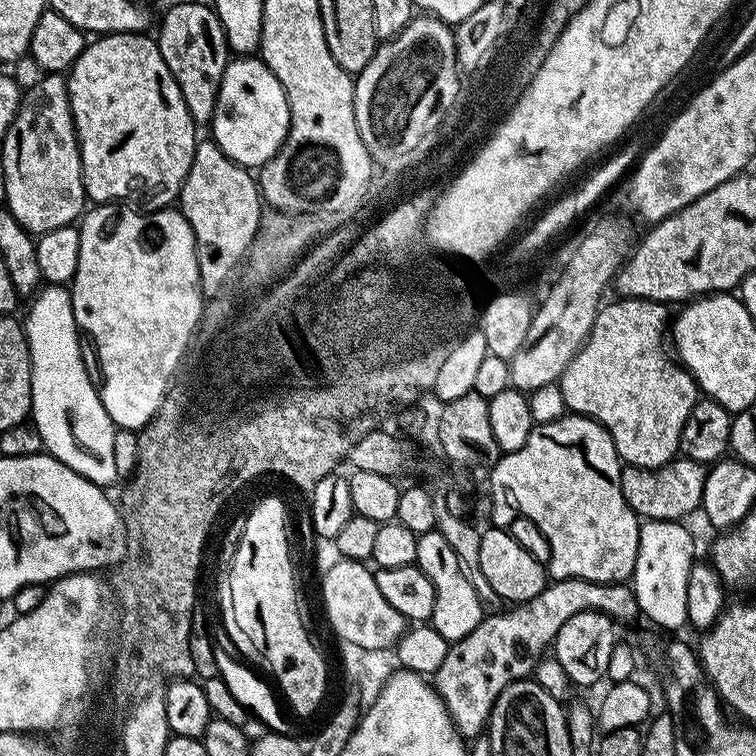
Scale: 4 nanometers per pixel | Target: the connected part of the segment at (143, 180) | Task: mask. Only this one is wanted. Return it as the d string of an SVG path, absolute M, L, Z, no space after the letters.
M113 32L87 45L67 73L68 101L80 143L84 195L96 204L131 202L149 209L169 207L179 197L198 143L198 125L190 118L182 90L166 66L160 45L151 35Z

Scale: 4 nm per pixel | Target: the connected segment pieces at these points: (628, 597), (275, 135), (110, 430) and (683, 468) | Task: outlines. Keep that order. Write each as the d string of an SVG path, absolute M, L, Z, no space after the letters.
M584 579L553 581L534 598L509 609L500 615L485 615L466 638L455 641L449 647L442 666L434 673L435 690L443 698L456 731L468 742L483 733L502 690L514 681L533 675L538 660L545 655L558 631L574 614L605 612L621 625L641 619L634 590L624 582L602 584Z
M244 54L239 58L229 59L226 70L222 74L222 82L218 90L218 102L214 110L214 118L210 125L211 139L225 152L235 164L243 164L249 170L259 169L284 144L290 126L290 110L288 99L278 82L278 78L268 69L264 61L252 54Z
M48 284L31 297L29 304L32 305L28 317L23 317L22 327L32 359L30 420L38 434L42 434L44 452L90 482L101 486L117 483L114 438L118 429L110 414L106 414L106 406L102 406L93 377L92 380L88 377L89 365L84 359L82 337L74 318L71 291L58 284Z
M677 458L660 468L625 467L620 473L620 485L626 502L636 515L647 520L683 521L692 511L701 507L704 489L705 465Z

